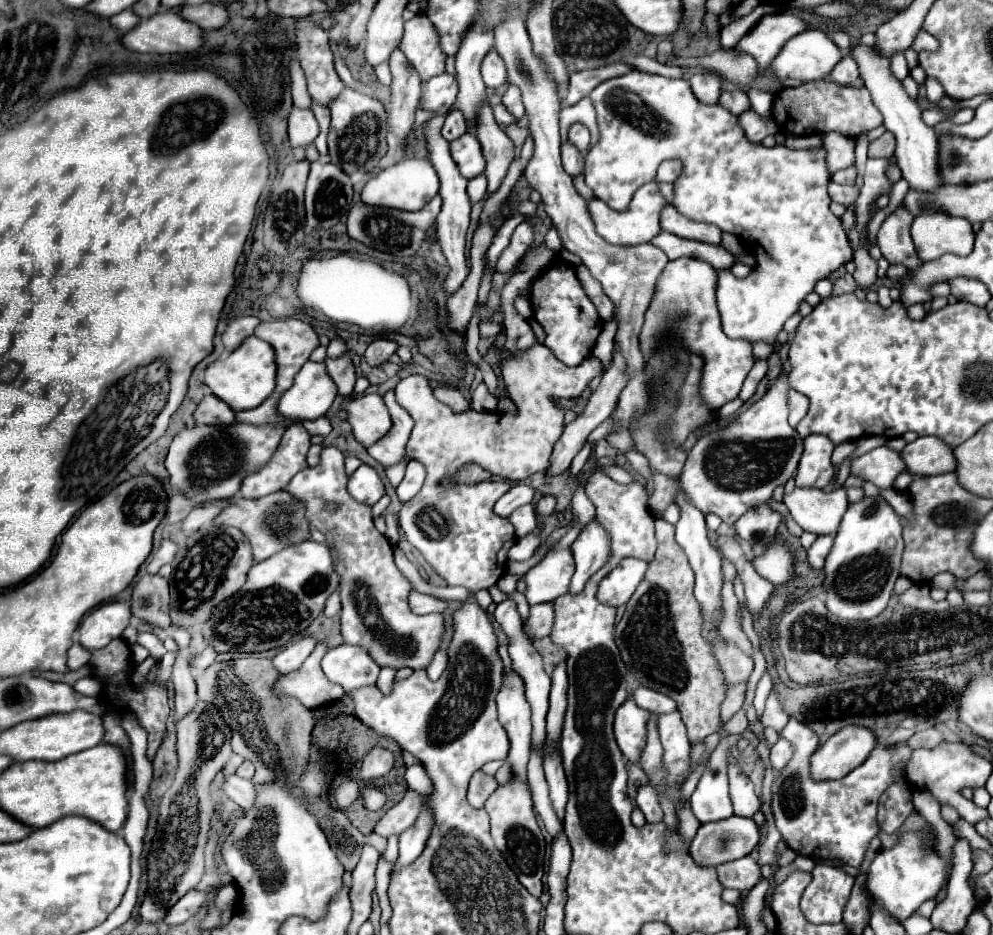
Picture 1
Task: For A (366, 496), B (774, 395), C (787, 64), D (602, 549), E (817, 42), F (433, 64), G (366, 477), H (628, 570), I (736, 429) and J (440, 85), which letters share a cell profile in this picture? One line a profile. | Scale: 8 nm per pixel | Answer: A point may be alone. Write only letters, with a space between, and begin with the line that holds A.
A G
B I
C E
D
F
H
J

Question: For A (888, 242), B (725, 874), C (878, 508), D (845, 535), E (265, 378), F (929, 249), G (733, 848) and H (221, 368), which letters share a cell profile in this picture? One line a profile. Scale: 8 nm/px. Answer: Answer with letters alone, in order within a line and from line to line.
A
B
C D
E H
F
G

